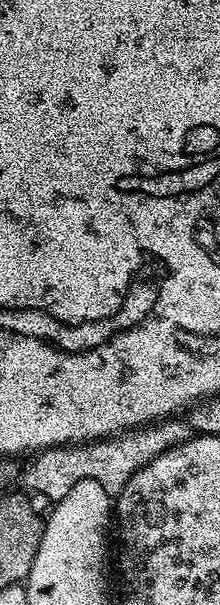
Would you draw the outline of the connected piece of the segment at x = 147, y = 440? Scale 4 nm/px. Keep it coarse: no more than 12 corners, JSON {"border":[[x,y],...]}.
{"border":[[183,414],[52,447],[22,489],[56,502],[89,479],[116,498],[161,452],[203,434]]}

